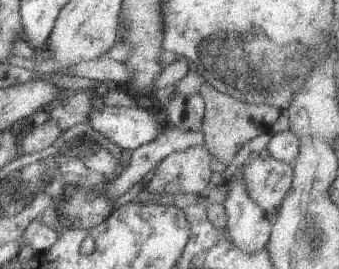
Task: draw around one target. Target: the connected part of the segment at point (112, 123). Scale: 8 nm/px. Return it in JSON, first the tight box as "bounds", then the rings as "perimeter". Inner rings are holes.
{"bounds":[87,105,166,151],"perimeter":[[[105,105],[101,110],[94,108],[87,123],[112,144],[126,151],[153,142],[166,125],[163,115],[151,108]]]}

